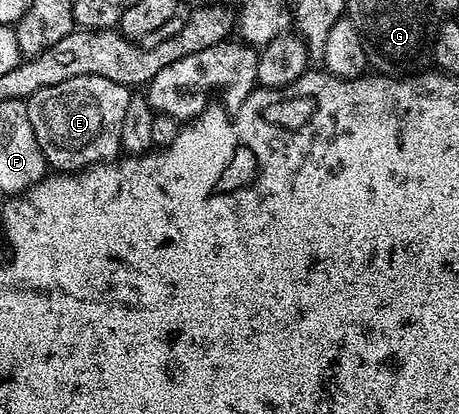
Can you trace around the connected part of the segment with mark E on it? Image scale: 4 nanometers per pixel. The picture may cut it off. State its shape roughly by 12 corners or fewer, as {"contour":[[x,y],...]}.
{"contour":[[78,76],[28,97],[47,167],[117,159],[132,95]]}

